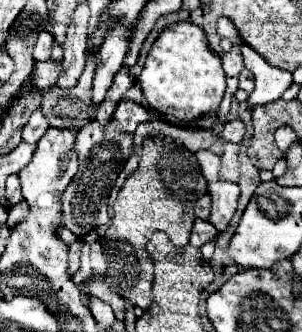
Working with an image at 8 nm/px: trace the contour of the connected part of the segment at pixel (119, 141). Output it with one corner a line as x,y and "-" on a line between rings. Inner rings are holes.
122,100
114,112
114,118
108,126
102,126
100,122
88,122
76,138
76,152
78,152
78,174
74,182
66,188
66,194
62,196
62,214
64,224
68,226
84,226
84,234
98,230
100,226
108,224
108,196
110,190
122,172
128,156
132,154
132,134
140,122
150,120
152,116
148,110
132,100
-
80,208
80,214
78,210

